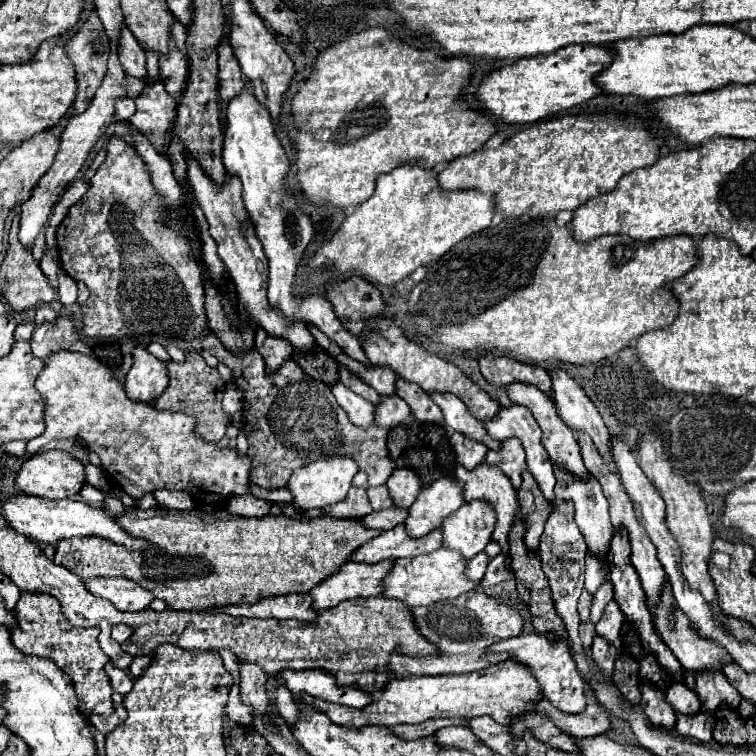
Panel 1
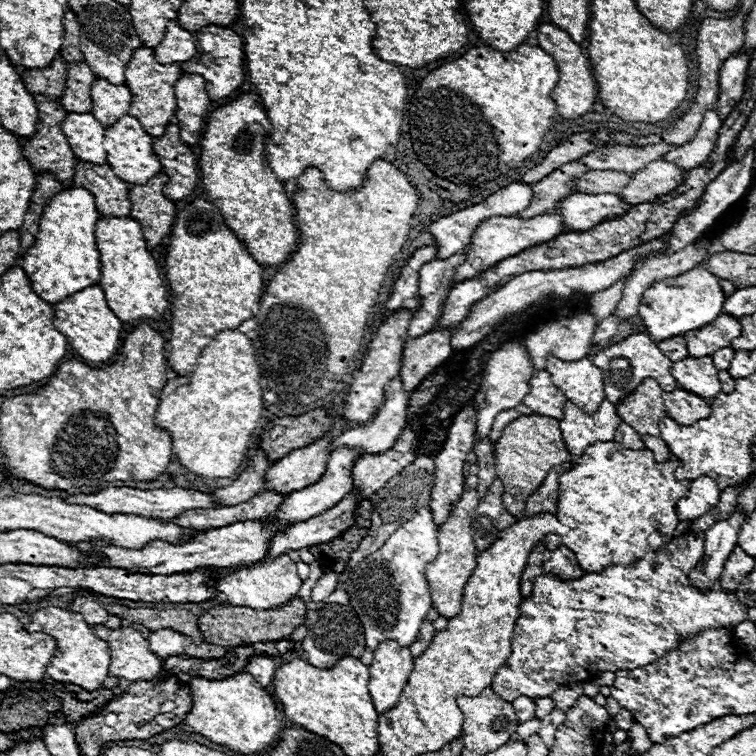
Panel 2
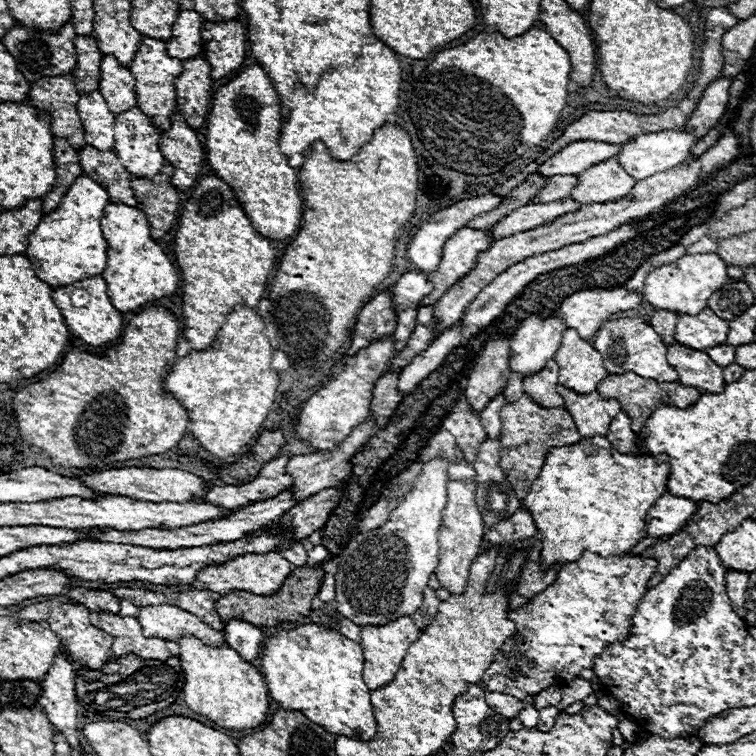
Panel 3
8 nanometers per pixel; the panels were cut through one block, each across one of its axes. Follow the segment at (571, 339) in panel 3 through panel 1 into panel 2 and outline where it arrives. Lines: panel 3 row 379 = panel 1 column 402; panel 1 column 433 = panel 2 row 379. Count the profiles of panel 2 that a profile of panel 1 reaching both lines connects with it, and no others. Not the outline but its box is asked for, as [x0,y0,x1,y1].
[546,356,604,412]

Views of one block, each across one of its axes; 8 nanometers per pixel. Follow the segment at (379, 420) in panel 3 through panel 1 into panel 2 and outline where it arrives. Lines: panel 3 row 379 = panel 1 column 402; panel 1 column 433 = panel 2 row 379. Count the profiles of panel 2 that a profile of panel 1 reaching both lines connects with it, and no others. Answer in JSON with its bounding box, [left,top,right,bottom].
[400,330,450,392]

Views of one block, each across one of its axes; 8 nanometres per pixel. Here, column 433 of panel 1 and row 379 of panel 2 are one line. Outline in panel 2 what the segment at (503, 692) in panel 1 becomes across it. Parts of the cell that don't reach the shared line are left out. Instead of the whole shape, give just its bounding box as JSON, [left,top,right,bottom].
[670,356,722,400]

